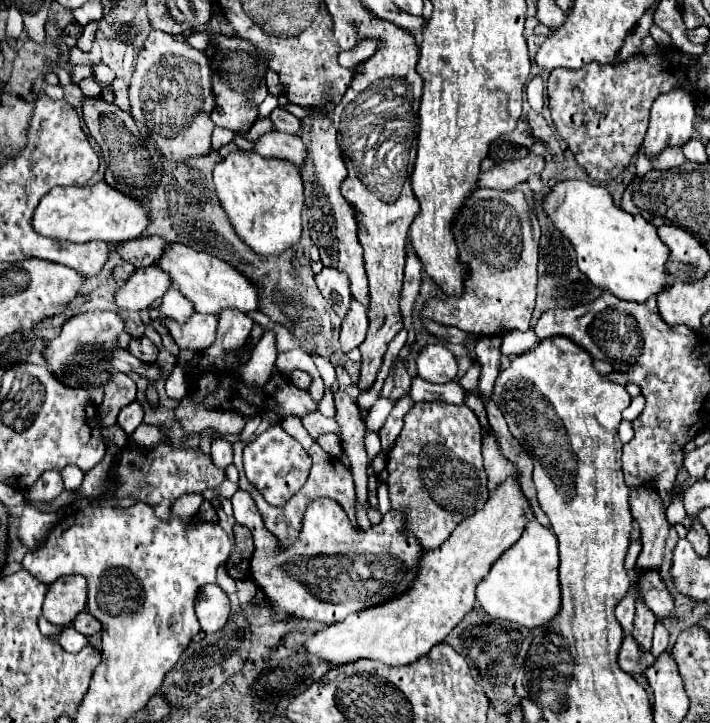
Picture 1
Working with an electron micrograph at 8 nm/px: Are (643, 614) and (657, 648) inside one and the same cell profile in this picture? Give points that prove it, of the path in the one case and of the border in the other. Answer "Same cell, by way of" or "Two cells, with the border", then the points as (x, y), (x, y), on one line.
Two cells, with the border (651, 649), (653, 643), (653, 632), (657, 622)

